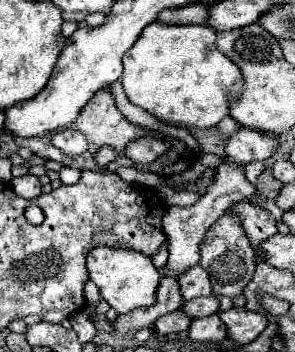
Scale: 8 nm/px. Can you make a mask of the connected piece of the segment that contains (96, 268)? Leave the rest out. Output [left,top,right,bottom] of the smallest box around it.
[87,246,159,314]

